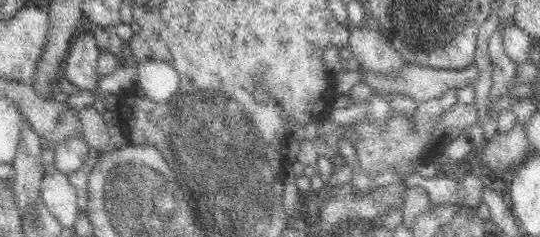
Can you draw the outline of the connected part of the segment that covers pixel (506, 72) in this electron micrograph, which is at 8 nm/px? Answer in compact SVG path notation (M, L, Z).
M513 17L504 18L500 20L494 30L495 32L490 36L488 52L492 65L491 77L493 82L489 97L491 103L494 100L500 100L509 91L508 86L510 86L514 72L516 72L517 64L510 60L503 44L504 34L514 26Z

